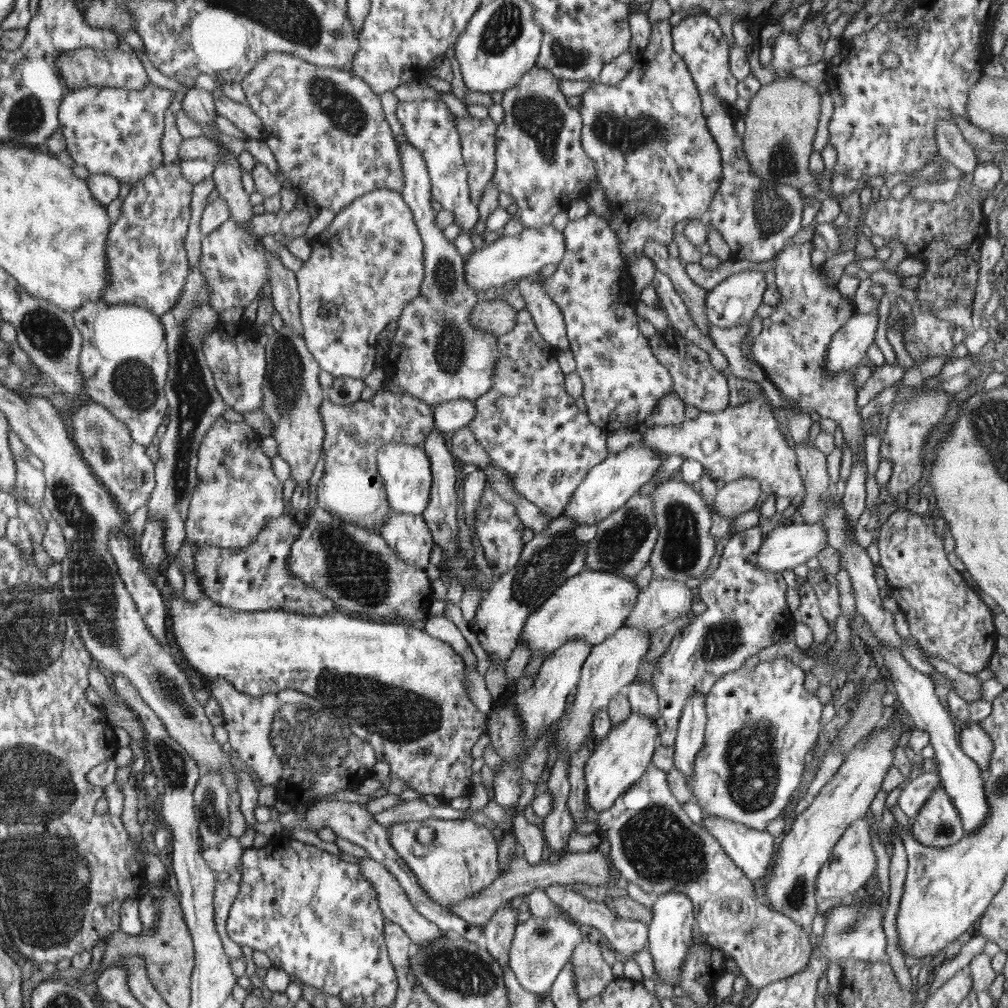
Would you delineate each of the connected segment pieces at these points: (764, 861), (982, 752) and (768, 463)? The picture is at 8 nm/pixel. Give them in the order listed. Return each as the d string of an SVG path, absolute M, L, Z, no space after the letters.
M708 813L703 814L702 824L752 882L766 878L774 851L772 834Z
M964 722L962 724L959 745L966 756L970 756L981 768L984 775L990 768L992 758L992 739L989 734L980 726L980 722Z
M754 397L738 406L726 406L716 414L699 412L697 418L688 420L682 425L652 425L646 428L641 444L652 451L657 451L662 457L680 456L683 460L694 460L702 463L704 472L709 473L714 480L732 483L741 479L753 479L760 483L763 497L774 495L776 498L790 496L794 507L799 508L805 496L804 486L797 468L797 455L788 446L781 434L772 407L764 397Z

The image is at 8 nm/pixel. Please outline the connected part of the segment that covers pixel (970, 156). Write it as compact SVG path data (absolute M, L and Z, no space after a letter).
M938 119L936 146L938 153L960 171L966 174L974 172L978 164L974 156L975 149L964 139L960 128L952 120Z

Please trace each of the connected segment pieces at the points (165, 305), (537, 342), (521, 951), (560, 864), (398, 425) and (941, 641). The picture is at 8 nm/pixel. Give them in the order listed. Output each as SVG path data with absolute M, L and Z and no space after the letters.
M176 163L158 166L130 188L118 222L108 234L110 285L104 289L106 303L142 306L160 316L176 306L188 277L189 258L182 242L189 232L190 196L194 196L192 184L184 178L182 166Z
M524 308L517 311L517 314L515 328L512 329L511 332L502 334L498 337L500 358L496 361L494 384L492 384L492 388L488 389L488 392L484 394L484 396L478 397L474 401L476 416L471 420L469 430L474 434L476 441L489 455L493 464L512 477L515 489L519 494L529 502L532 502L535 506L538 506L549 517L556 518L563 513L568 502L571 502L575 491L579 489L580 484L587 479L587 475L590 471L606 460L606 454L608 454L608 450L606 450L606 434L604 434L602 429L598 426L595 426L591 420L588 420L584 414L580 414L580 410L578 410L578 406L576 406L576 402L574 402L574 396L567 392L566 375L562 373L562 369L560 369L559 363L556 360L559 352L551 346L551 343L543 338L543 335L540 334L538 328L535 326L535 321L531 316L530 311Z
M563 916L531 917L527 922L518 925L508 964L525 991L537 995L550 992L580 944L581 929L578 924L568 924Z
M598 848L587 852L568 852L559 861L556 861L554 865L547 864L545 861L532 864L526 860L520 849L512 854L512 860L506 866L506 872L499 874L499 878L496 878L492 885L480 890L480 893L477 893L473 898L468 898L459 905L450 906L448 910L451 914L462 918L469 924L484 926L504 902L508 902L518 895L527 895L534 890L534 887L545 889L550 884L570 886L575 882L600 887L608 886L610 868L612 868L610 857L603 854Z
M380 389L369 400L360 398L351 405L324 400L320 414L326 428L326 441L323 443L326 465L318 482L318 507L340 521L379 532L380 526L392 514L384 480L378 473L378 450L387 444L423 446L435 428L433 407L413 396Z
M898 508L879 528L880 566L886 571L888 588L905 614L917 646L967 675L976 675L989 666L995 653L995 617L978 592L949 564L933 522L930 514L914 515Z

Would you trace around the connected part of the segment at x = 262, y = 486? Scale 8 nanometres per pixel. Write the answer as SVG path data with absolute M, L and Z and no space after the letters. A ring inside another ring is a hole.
M216 420L199 447L200 482L192 494L189 518L184 524L187 542L244 550L264 530L268 521L282 517L282 484L272 472L270 458L260 449L258 436L245 422Z

